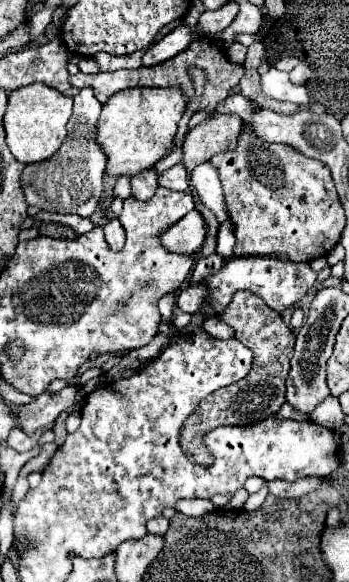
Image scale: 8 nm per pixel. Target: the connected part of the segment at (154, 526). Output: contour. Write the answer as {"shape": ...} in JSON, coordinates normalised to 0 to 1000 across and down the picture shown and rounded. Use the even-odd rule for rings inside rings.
{"shape":[[[456,885],[456,888],[438,888],[433,895],[421,895],[421,916],[473,919],[479,905],[484,905],[484,895],[479,895],[467,885]]]}

